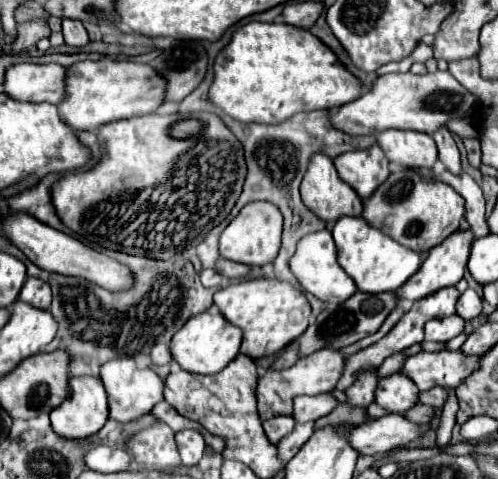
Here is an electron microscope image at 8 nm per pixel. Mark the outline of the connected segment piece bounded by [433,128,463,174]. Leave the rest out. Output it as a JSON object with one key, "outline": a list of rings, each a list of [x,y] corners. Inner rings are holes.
{"outline":[[[437,130],[433,134],[435,142],[437,142],[437,148],[439,148],[439,158],[441,162],[445,164],[445,168],[453,174],[463,174],[463,168],[461,168],[461,154],[459,154],[459,148],[451,136],[449,130]]]}

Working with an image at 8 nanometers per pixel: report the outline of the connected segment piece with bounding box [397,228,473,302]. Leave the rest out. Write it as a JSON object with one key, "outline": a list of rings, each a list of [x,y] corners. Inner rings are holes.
{"outline":[[[467,228],[467,230],[453,232],[449,238],[445,238],[445,242],[431,248],[427,258],[421,264],[421,270],[417,270],[417,274],[413,274],[413,278],[409,278],[409,282],[405,282],[405,286],[401,286],[401,290],[397,290],[397,296],[401,300],[411,300],[413,302],[413,300],[419,300],[419,298],[425,298],[425,296],[433,294],[439,288],[455,286],[465,274],[471,242],[473,242],[473,234],[469,234],[469,228]]]}

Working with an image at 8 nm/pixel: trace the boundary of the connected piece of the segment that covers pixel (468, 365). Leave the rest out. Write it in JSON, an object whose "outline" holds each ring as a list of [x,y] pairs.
{"outline":[[[443,350],[443,352],[419,352],[405,360],[401,372],[409,376],[419,392],[425,392],[435,386],[457,388],[473,370],[479,368],[481,356],[465,354],[461,350]]]}

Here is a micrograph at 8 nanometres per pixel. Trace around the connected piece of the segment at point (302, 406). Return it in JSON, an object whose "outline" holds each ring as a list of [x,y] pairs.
{"outline":[[[323,392],[317,396],[297,396],[293,418],[297,422],[317,420],[321,416],[327,416],[337,406],[339,406],[339,400],[331,392]]]}

